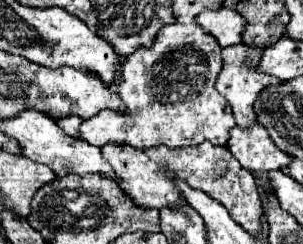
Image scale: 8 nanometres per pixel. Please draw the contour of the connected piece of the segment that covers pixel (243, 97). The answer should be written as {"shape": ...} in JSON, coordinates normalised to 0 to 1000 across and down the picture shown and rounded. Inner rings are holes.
{"shape":[[[809,176],[782,184],[782,193],[743,193],[736,217],[729,217],[729,242],[736,242],[736,291],[716,324],[716,348],[710,365],[756,414],[756,430],[769,439],[769,471],[776,471],[776,496],[795,529],[815,529],[822,512],[842,512],[848,504],[848,471],[842,471],[842,406],[855,398],[861,365],[888,357],[888,348],[927,348],[934,332],[914,324],[914,316],[888,316],[875,299],[855,299],[848,291],[848,266],[861,250],[861,225],[868,225],[868,201],[875,193],[822,193]]]}

